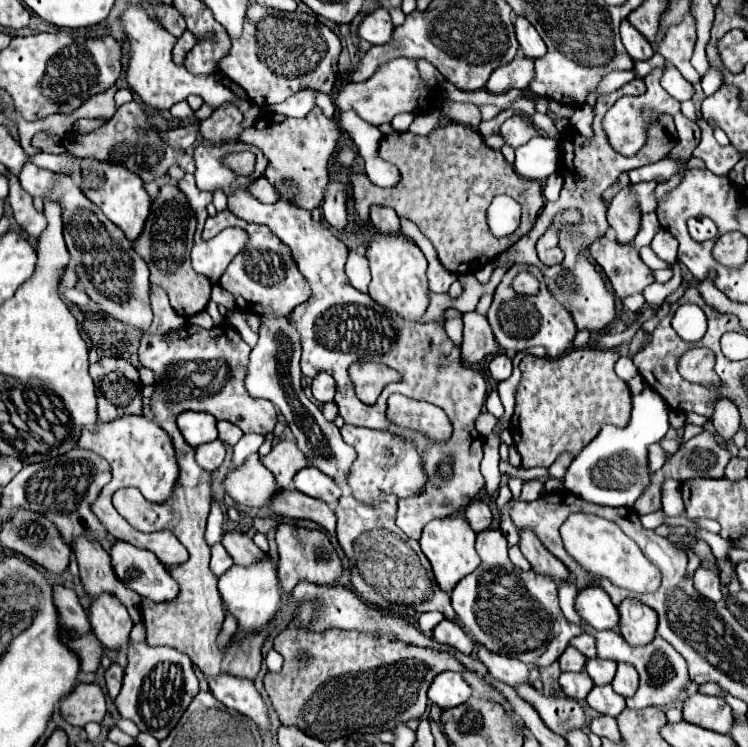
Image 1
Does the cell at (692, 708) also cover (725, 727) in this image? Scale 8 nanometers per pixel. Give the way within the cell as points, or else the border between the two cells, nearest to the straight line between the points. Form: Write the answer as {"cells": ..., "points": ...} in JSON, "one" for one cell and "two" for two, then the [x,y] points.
{"cells":"one","points":[[709,720]]}

